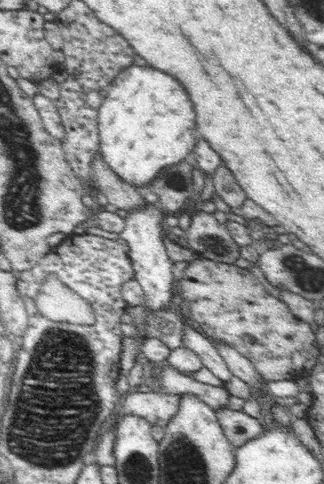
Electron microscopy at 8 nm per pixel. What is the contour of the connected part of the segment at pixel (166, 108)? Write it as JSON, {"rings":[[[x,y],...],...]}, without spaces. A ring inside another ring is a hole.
{"rings":[[[133,65],[125,67],[125,70],[117,74],[105,100],[98,107],[97,128],[99,149],[105,163],[117,176],[139,190],[148,190],[150,182],[157,178],[160,170],[190,159],[196,146],[193,137],[196,128],[195,113],[189,94],[173,76],[153,67]]]}

